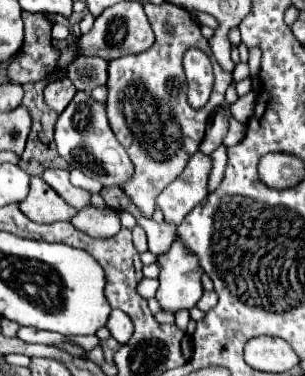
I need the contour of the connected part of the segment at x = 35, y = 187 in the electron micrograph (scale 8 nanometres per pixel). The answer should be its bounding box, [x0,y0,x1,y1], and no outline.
[19,177,77,223]

